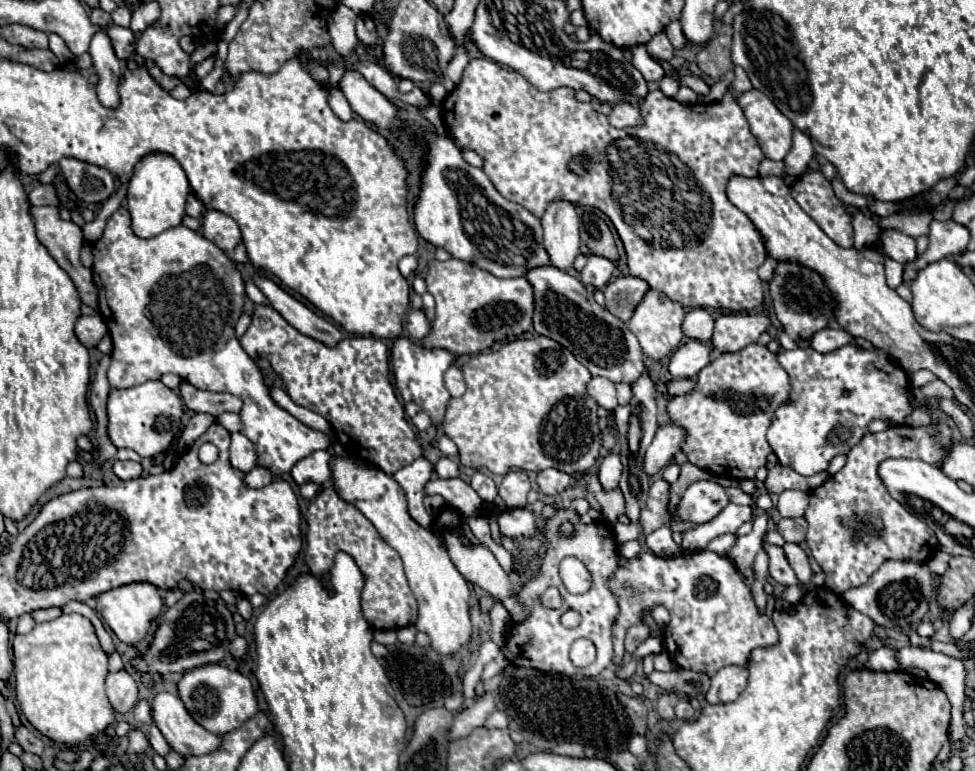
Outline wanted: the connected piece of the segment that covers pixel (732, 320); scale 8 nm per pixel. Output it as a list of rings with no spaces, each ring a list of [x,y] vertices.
[[[723,314],[715,320],[713,346],[719,352],[735,352],[759,340],[769,326],[769,318],[761,314]]]

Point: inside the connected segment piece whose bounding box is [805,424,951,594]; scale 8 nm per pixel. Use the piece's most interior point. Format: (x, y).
(853, 525)

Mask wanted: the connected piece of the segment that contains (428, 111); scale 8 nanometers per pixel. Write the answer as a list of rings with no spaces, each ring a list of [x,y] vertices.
[[[429,106],[429,108],[423,108],[421,110],[421,114],[437,128],[437,132],[441,132],[441,134],[447,134],[447,130],[445,130],[445,124],[443,124],[443,120],[441,120],[441,110],[437,108],[437,106]]]

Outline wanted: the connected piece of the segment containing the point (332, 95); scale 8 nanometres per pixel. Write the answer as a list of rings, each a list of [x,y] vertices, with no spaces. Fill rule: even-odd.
[[[327,86],[329,88],[329,106],[331,110],[343,120],[343,122],[349,122],[353,120],[353,110],[349,106],[349,102],[345,100],[343,92],[339,88],[333,88],[333,86]]]

